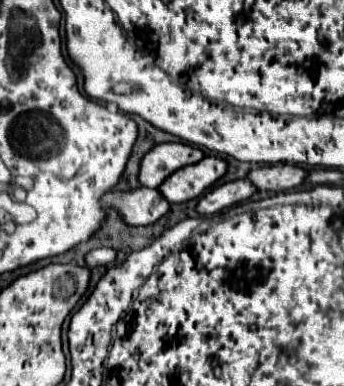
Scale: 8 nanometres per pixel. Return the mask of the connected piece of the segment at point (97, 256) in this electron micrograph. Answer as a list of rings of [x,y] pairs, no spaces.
[[[92,249],[90,253],[86,253],[84,261],[88,267],[98,267],[98,265],[108,265],[116,259],[116,251],[114,249]]]

